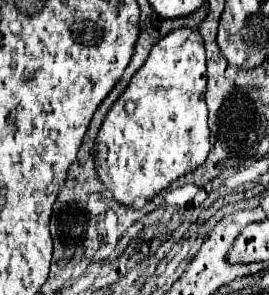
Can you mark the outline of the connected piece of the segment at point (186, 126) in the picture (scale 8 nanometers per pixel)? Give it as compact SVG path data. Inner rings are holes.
M180 27L160 39L146 63L116 99L96 135L96 175L116 203L136 207L138 201L152 201L172 181L206 163L210 141L204 89L206 55L198 31Z

